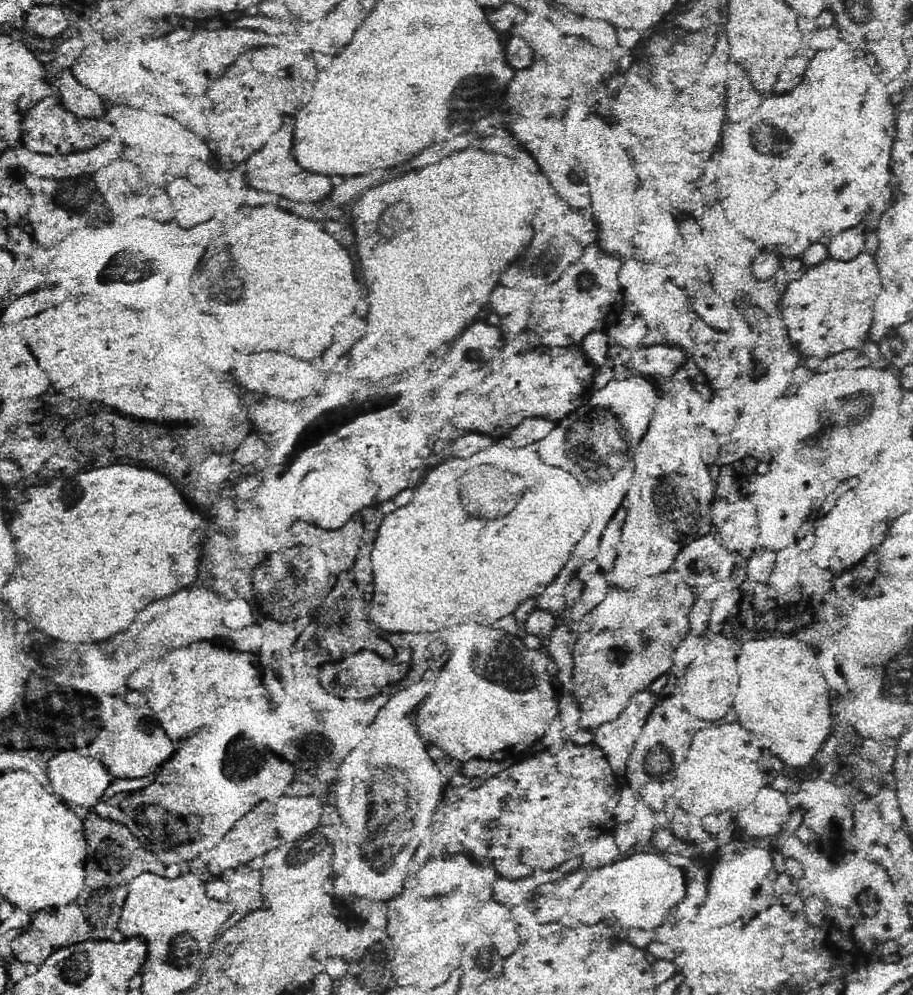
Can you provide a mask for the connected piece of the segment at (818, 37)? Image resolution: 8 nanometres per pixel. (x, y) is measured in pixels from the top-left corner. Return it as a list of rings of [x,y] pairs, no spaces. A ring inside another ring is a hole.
[[[828,27],[828,29],[818,29],[810,37],[808,47],[814,51],[830,51],[832,47],[836,47],[836,43],[840,43],[840,31],[836,27]]]

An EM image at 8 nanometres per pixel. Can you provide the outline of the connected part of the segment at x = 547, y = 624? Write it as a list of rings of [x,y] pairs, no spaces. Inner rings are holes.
[[[534,609],[526,621],[526,631],[530,635],[548,637],[554,631],[554,617],[550,613],[546,613],[544,609]]]

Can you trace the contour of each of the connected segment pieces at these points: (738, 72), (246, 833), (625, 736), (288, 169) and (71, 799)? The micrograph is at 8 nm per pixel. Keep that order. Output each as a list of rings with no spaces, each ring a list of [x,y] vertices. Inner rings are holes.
[[[730,63],[726,85],[728,85],[728,103],[726,103],[728,121],[734,123],[740,119],[748,119],[748,115],[752,115],[752,111],[756,111],[756,107],[762,101],[762,95],[750,83],[748,71],[742,65]]]
[[[264,801],[258,809],[254,809],[252,813],[248,813],[246,819],[238,821],[234,831],[230,831],[222,843],[218,843],[212,851],[210,851],[210,861],[208,861],[208,871],[218,877],[222,875],[226,869],[238,869],[244,865],[250,865],[256,859],[262,859],[264,855],[268,855],[268,851],[276,849],[280,843],[276,827],[274,827],[274,809],[268,801]]]
[[[638,691],[630,697],[628,707],[610,723],[602,723],[596,729],[596,745],[604,751],[610,767],[616,775],[626,771],[632,747],[654,707],[654,695],[650,691]]]
[[[284,117],[282,129],[272,139],[268,139],[258,153],[254,153],[248,159],[248,177],[252,181],[252,187],[294,201],[308,201],[308,203],[320,201],[330,195],[332,183],[326,175],[308,173],[296,163],[296,159],[292,157],[292,135],[294,135],[294,117]]]
[[[69,749],[58,753],[48,767],[48,779],[52,783],[54,795],[60,797],[66,803],[78,805],[78,807],[94,807],[98,803],[98,799],[104,795],[104,791],[108,789],[108,785],[112,783],[112,777],[108,775],[108,771],[94,759],[88,755],[80,755],[78,751]]]

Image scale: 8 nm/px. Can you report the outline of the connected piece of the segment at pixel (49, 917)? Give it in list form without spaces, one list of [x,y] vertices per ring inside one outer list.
[[[88,813],[84,821],[84,833],[84,891],[76,901],[68,903],[66,907],[38,911],[28,929],[12,941],[12,955],[22,965],[40,967],[60,947],[90,939],[110,939],[110,935],[116,931],[132,881],[140,873],[152,873],[160,879],[164,877],[164,865],[160,865],[154,855],[146,853],[126,827],[104,821],[94,813]]]

